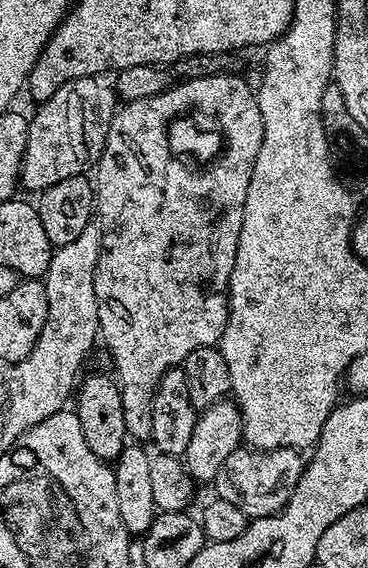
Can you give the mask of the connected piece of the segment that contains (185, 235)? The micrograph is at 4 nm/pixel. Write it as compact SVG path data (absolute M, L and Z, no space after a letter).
M235 75L207 76L205 79L181 80L161 95L125 102L114 113L105 147L95 167L95 214L101 227L101 251L93 273L95 300L99 308L100 341L105 341L113 366L117 369L116 381L121 387L123 400L123 424L130 439L145 444L153 436L153 395L157 385L168 370L180 367L191 352L200 346L217 346L229 315L229 277L235 268L235 252L239 244L239 232L243 224L243 204L247 200L247 184L251 184L251 172L255 168L255 156L259 156L259 144L263 144L263 116L259 112L254 87Z

